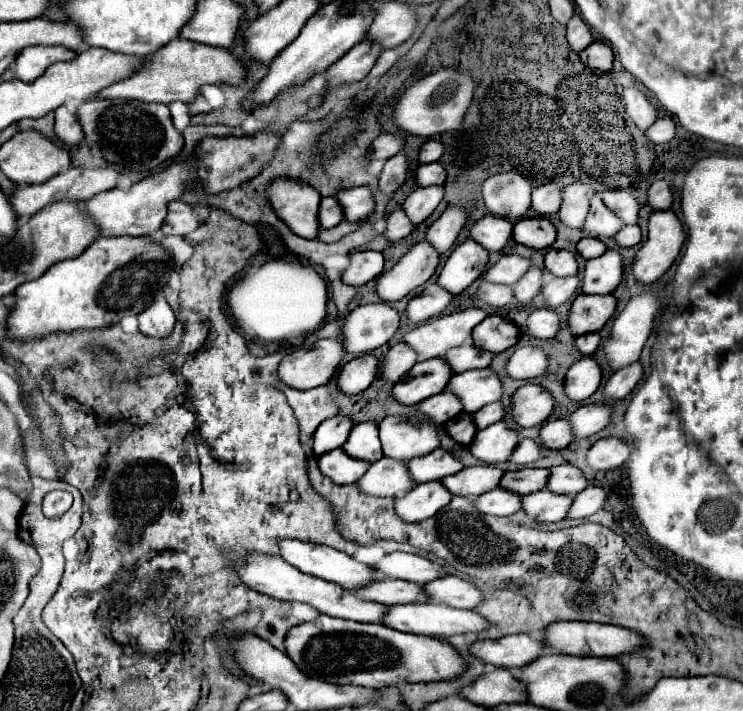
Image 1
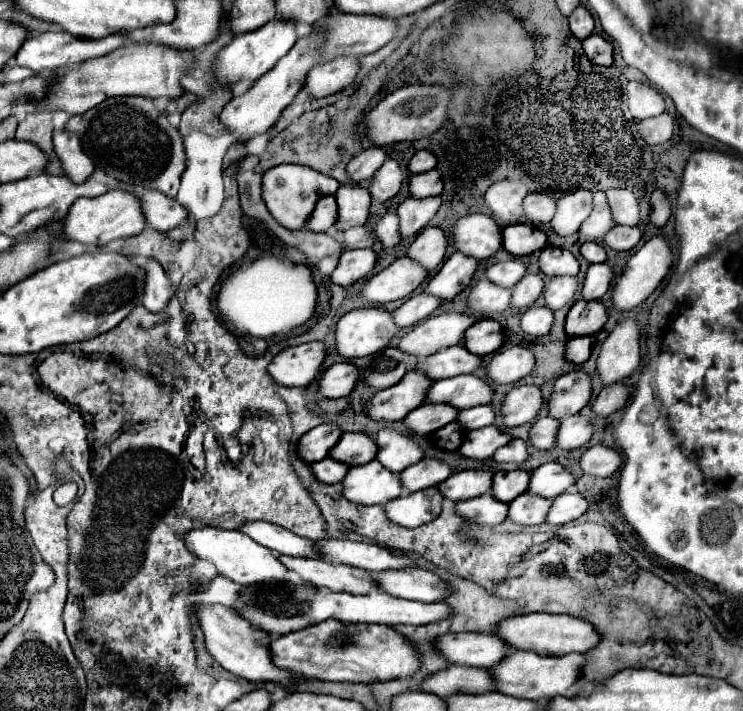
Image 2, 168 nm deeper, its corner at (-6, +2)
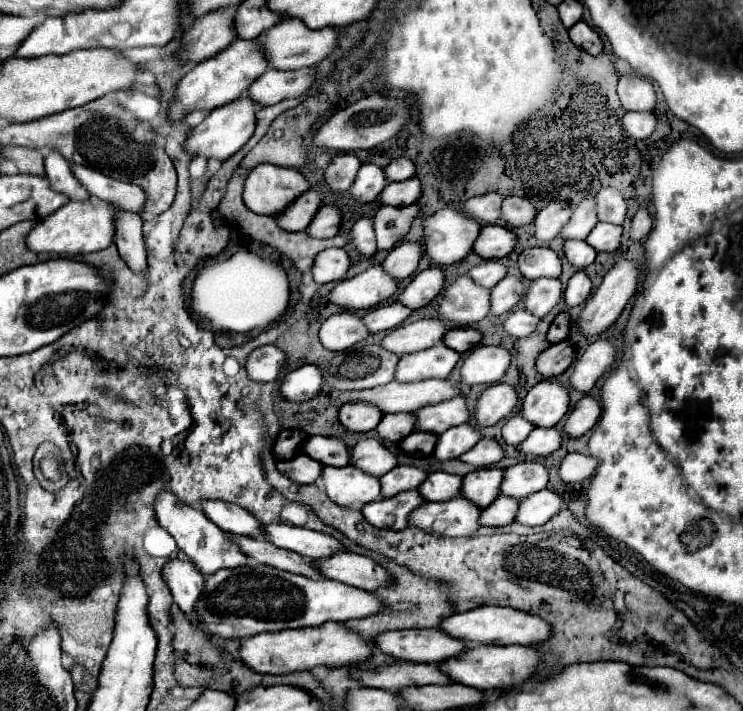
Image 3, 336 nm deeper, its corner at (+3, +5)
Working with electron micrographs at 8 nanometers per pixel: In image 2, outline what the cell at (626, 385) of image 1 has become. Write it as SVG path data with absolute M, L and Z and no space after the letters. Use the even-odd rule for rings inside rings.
M613 383L613 385L607 385L601 389L601 393L597 395L591 409L597 417L609 417L617 409L621 409L627 399L629 399L629 387L623 383Z

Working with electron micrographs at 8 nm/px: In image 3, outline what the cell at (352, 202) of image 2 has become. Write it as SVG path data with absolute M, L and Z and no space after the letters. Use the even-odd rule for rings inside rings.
M322 206L314 216L312 224L306 228L306 232L314 238L332 238L338 234L340 222L342 222L342 216L336 206Z

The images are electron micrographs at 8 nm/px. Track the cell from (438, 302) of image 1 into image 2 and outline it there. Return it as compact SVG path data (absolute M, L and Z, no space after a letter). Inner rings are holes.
M419 293L419 295L407 299L399 309L391 311L391 317L399 329L405 329L405 327L411 327L411 325L427 319L429 315L433 315L433 311L439 307L439 303L441 303L439 299L435 299L427 293Z

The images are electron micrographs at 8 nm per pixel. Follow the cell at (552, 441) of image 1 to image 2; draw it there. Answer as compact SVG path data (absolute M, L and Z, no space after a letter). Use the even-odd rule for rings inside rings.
M537 419L529 429L529 441L535 449L551 449L555 443L555 429L559 429L557 419Z

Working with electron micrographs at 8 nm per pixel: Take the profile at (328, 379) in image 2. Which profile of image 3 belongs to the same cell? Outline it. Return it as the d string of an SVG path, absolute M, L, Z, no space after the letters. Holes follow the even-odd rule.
M308 364L308 366L302 366L302 368L290 372L284 378L280 392L288 400L306 402L306 400L312 400L314 396L318 396L322 392L322 386L324 386L324 372L318 366Z

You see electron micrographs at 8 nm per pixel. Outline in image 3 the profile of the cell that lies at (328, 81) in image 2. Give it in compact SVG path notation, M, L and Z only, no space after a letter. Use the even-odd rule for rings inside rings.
M298 68L298 70L266 70L248 90L248 96L262 106L278 104L286 98L302 96L310 90L316 80L314 68Z

